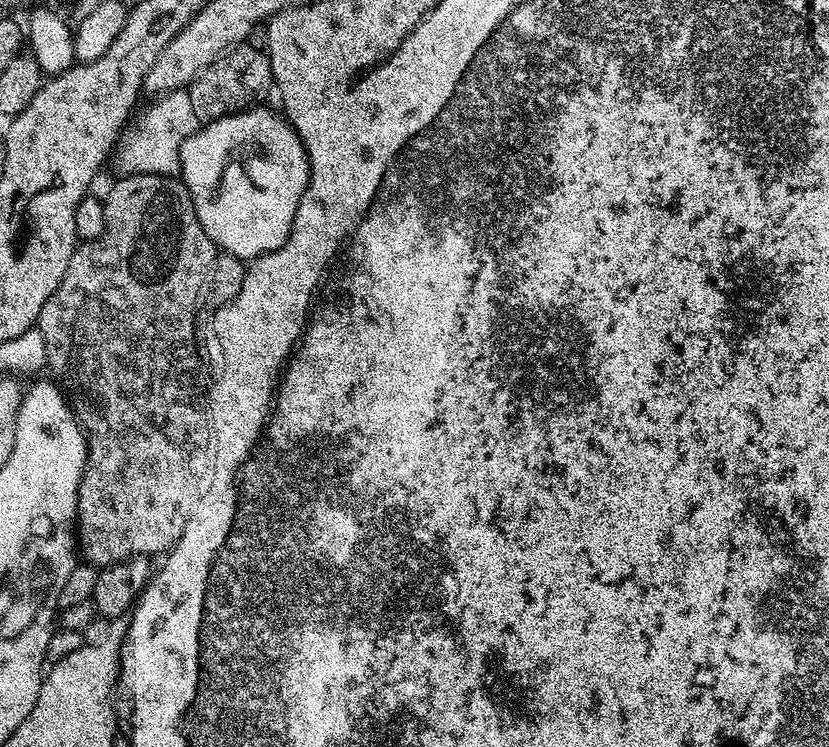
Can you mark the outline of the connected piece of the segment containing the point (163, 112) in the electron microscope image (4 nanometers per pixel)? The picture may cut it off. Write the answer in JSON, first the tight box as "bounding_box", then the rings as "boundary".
{"bounding_box":[114,90,198,177],"boundary":[[[185,90],[165,92],[153,100],[156,101],[140,117],[137,115],[120,133],[114,149],[114,160],[116,156],[116,168],[120,176],[158,174],[179,177],[180,147],[198,127],[194,118],[194,106],[190,106],[190,97]]]}

